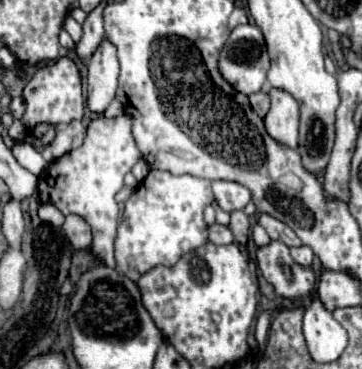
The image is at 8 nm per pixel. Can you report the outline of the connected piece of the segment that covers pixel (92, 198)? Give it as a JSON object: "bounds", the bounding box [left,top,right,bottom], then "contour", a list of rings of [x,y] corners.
{"bounds":[39,115,141,267],"contour":[[[101,115],[89,123],[85,143],[49,163],[39,177],[41,203],[61,203],[61,211],[65,215],[81,215],[93,231],[93,255],[97,263],[107,263],[107,267],[115,267],[114,240],[119,225],[115,193],[123,187],[123,177],[139,159],[141,151],[131,135],[131,117],[119,115],[115,119],[107,119]]]}

